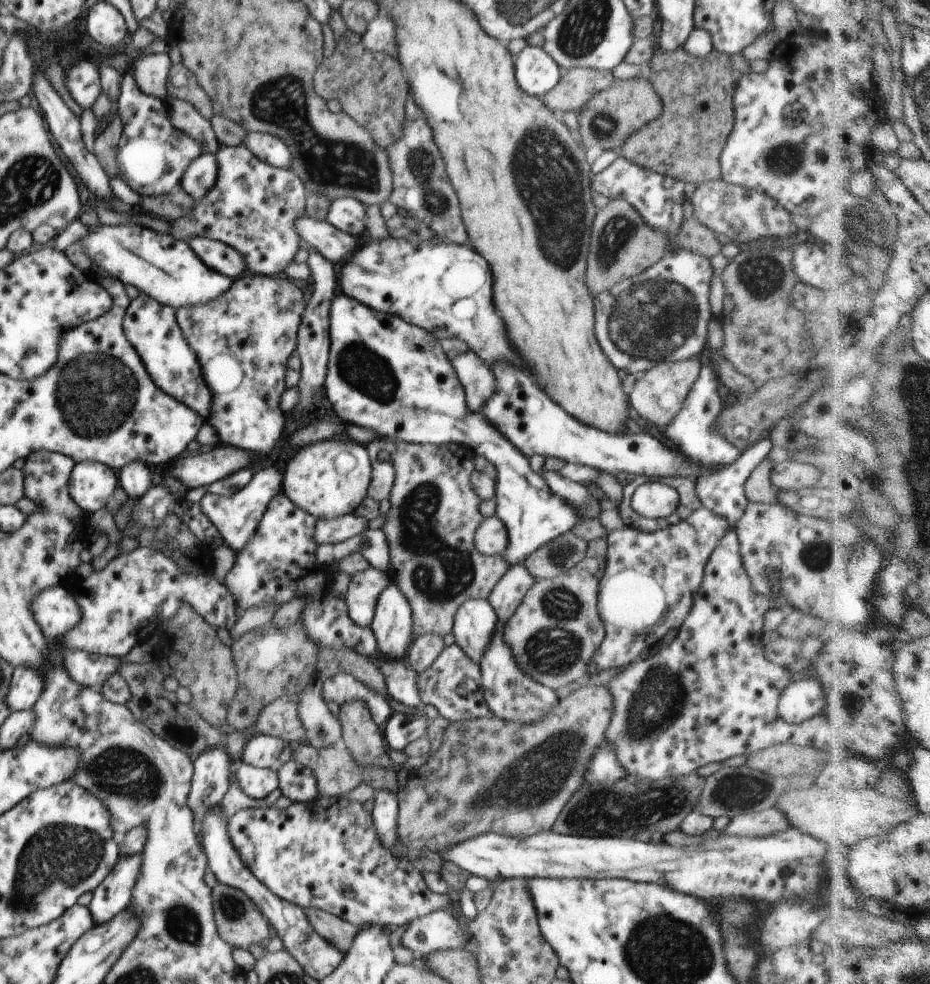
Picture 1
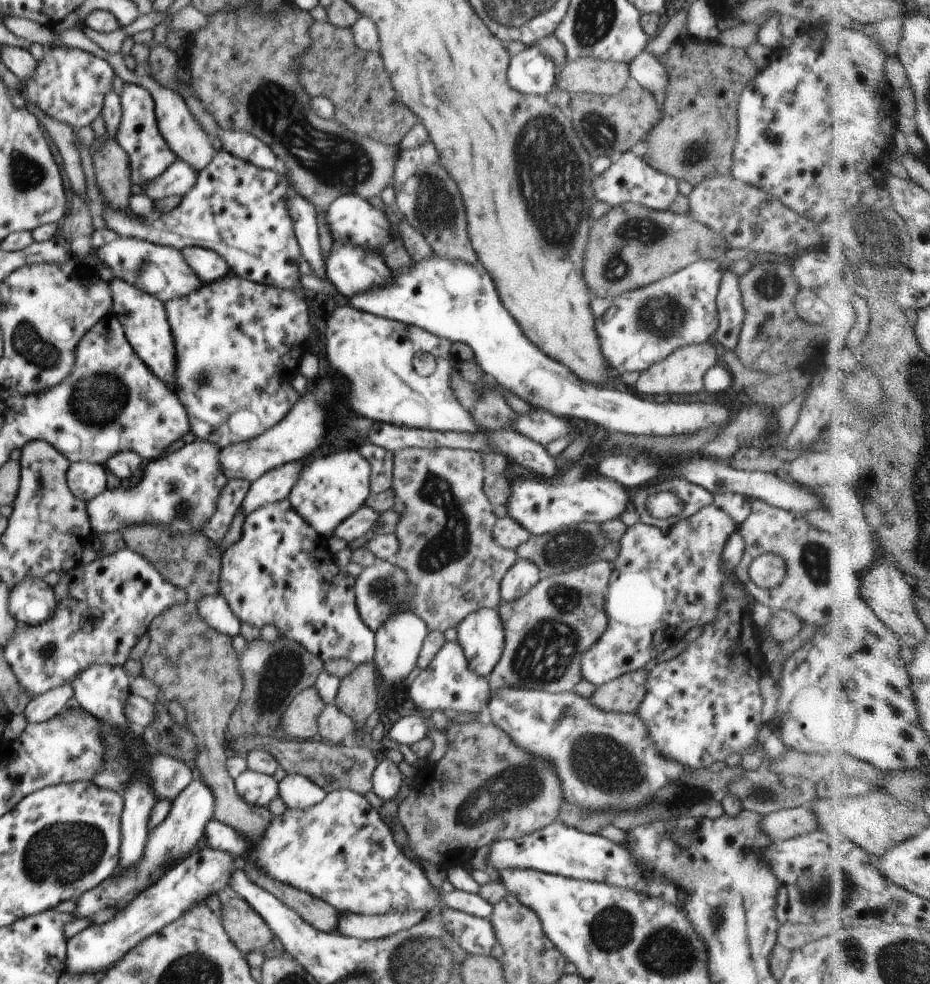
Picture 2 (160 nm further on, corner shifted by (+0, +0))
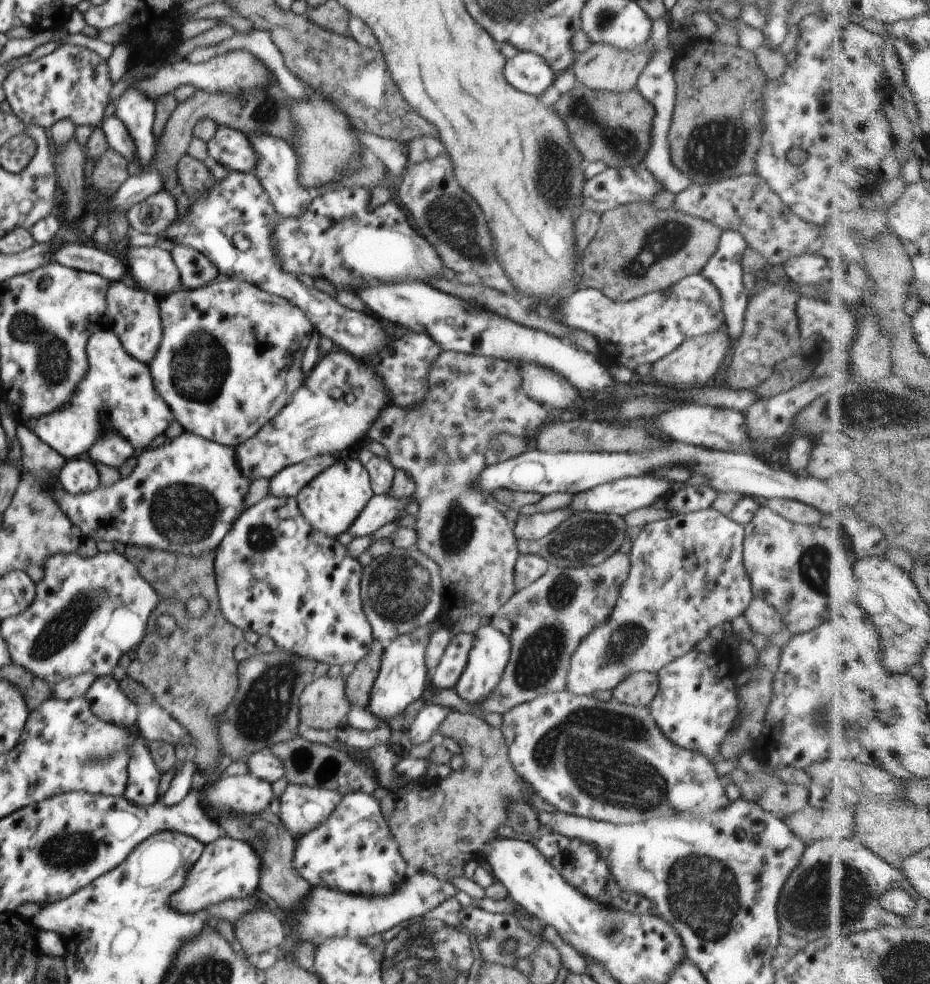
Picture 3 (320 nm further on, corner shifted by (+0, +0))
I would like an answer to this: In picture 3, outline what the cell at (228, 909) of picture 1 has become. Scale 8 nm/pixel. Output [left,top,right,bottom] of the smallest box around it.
[234,909,285,959]

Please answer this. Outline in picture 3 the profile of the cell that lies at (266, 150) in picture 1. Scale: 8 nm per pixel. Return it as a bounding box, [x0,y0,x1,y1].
[206,126,257,173]

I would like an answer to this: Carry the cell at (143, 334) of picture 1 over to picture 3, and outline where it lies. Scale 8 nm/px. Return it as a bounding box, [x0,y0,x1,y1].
[106,280,163,366]

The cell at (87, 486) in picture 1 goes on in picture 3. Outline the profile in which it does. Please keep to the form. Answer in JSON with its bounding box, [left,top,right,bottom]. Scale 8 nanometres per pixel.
[59,457,99,495]

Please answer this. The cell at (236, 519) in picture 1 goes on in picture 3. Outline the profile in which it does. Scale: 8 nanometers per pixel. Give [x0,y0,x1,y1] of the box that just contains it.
[266,455,338,498]

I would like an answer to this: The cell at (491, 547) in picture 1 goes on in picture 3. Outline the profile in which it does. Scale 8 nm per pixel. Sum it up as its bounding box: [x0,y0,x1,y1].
[512,507,573,540]

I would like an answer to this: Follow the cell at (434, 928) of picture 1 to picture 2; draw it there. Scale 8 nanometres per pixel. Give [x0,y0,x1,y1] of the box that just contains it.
[439,909,498,955]

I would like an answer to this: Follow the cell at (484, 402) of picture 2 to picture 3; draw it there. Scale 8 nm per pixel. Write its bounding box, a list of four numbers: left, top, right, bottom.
[367,349,550,622]

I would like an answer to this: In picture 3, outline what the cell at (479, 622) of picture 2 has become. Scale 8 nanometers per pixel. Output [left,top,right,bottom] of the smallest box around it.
[453,624,511,705]

